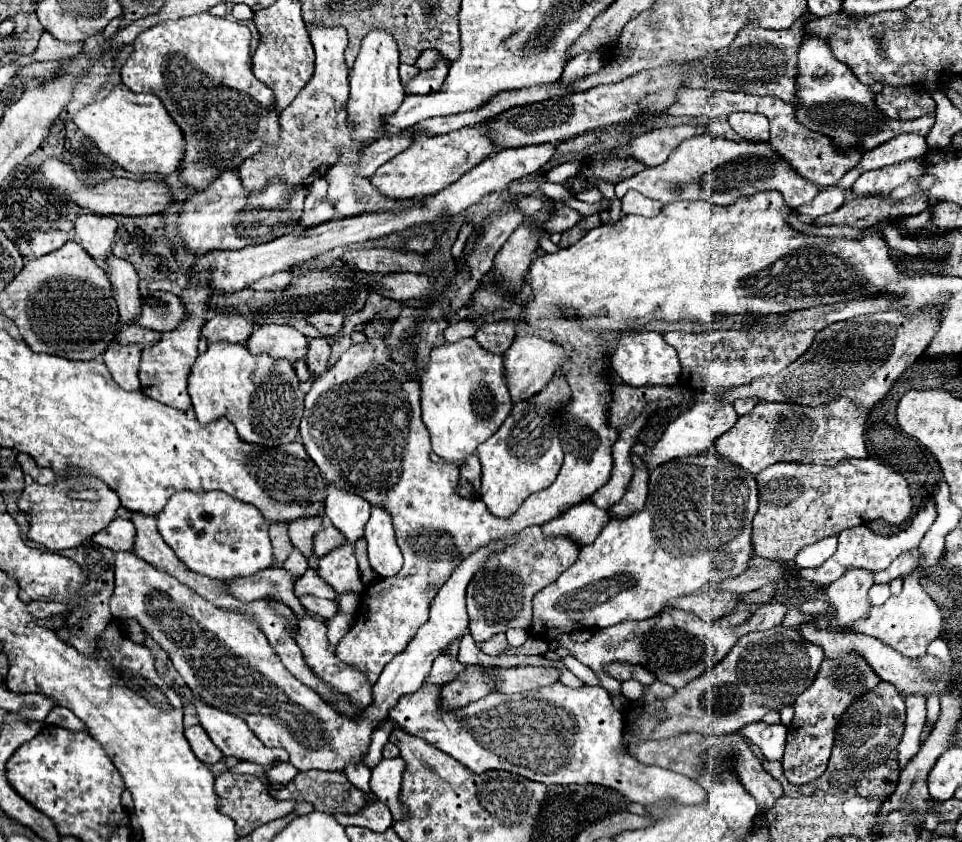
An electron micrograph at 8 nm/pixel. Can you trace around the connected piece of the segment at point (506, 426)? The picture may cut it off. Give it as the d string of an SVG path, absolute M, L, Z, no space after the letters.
M561 377L551 379L551 383L539 395L513 405L503 425L485 443L479 445L477 457L483 467L481 501L495 517L511 517L531 493L545 489L555 481L563 465L563 451L557 435L559 425L555 415L567 403L569 387Z

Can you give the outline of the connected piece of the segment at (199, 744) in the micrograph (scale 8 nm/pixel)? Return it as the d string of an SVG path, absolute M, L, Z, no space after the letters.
M201 725L185 729L185 737L187 737L187 741L189 741L189 745L191 745L191 749L199 761L203 761L207 765L221 761L223 753L213 745L213 741L209 739L209 735L205 733L205 729Z

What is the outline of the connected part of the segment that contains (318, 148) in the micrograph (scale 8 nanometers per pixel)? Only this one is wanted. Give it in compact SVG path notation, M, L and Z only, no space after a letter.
M311 25L311 43L315 49L315 73L311 77L311 81L307 83L307 87L297 95L297 99L279 115L279 127L281 127L281 135L279 141L275 145L263 145L261 153L251 155L243 161L243 165L239 167L239 173L243 175L243 185L249 191L259 191L265 187L265 183L273 177L279 175L279 179L283 179L285 183L291 185L311 185L315 179L323 177L327 173L327 169L331 165L335 165L337 159L337 149L343 145L351 145L357 149L363 149L361 143L351 141L351 127L347 123L347 95L349 95L349 81L347 81L347 65L343 63L343 51L347 47L347 31L341 27L319 27L319 25Z

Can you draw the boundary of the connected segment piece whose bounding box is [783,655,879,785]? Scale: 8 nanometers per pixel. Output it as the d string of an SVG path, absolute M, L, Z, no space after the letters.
M857 655L823 661L815 683L807 687L795 701L795 717L787 731L787 747L783 755L783 771L787 781L803 785L823 775L831 755L831 743L835 737L835 723L839 723L839 715L851 705L851 699L855 699L855 695L873 691L877 683L879 677L875 675L875 671L871 671L871 667L867 667L867 663L863 663L863 659L859 659Z

